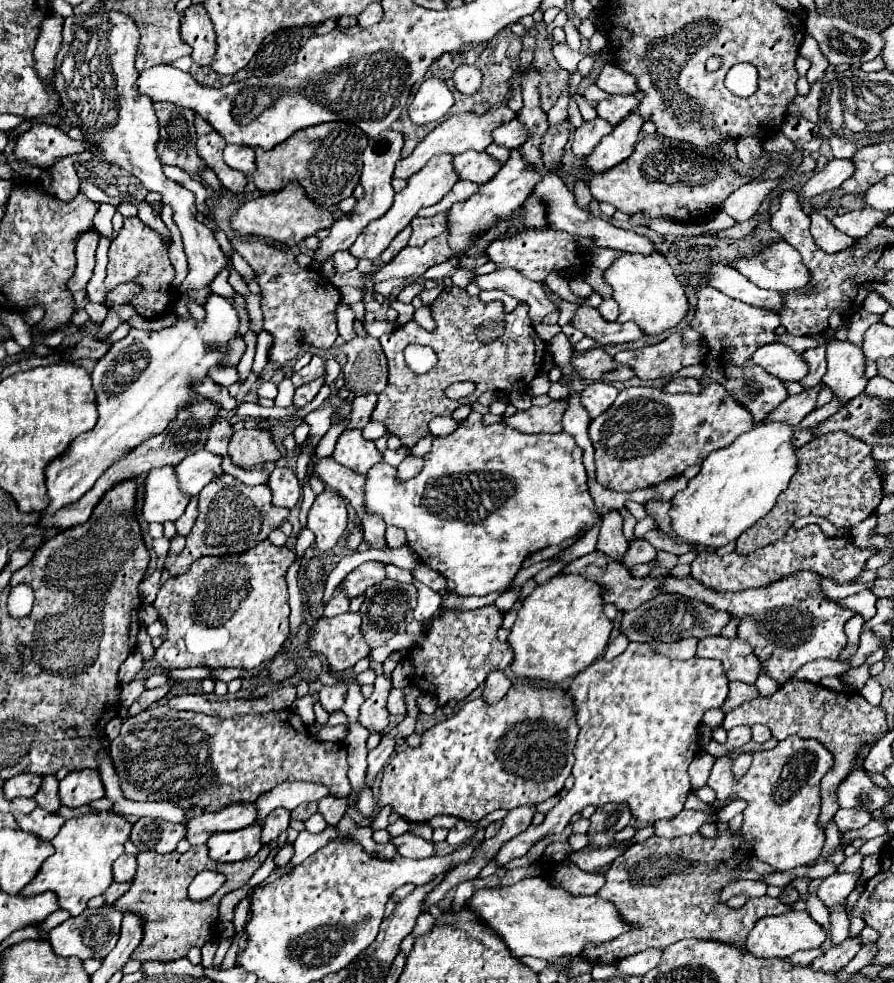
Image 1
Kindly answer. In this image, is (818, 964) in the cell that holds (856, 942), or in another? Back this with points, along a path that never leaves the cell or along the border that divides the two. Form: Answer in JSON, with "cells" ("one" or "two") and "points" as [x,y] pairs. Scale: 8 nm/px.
{"cells":"one","points":[[837,952]]}

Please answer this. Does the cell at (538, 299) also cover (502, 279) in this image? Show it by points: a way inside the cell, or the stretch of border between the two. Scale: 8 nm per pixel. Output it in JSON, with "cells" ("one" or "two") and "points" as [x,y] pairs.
{"cells":"one","points":[[535,288]]}

